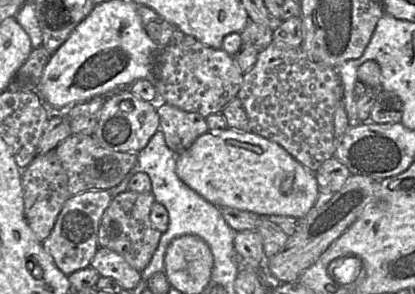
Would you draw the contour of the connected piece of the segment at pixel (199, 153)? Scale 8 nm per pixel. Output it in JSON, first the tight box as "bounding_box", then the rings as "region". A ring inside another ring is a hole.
{"bounding_box":[176,131,319,217],"region":[[[207,131],[176,156],[176,173],[209,203],[259,216],[304,217],[319,194],[315,172],[298,162],[282,146],[253,132]]]}

